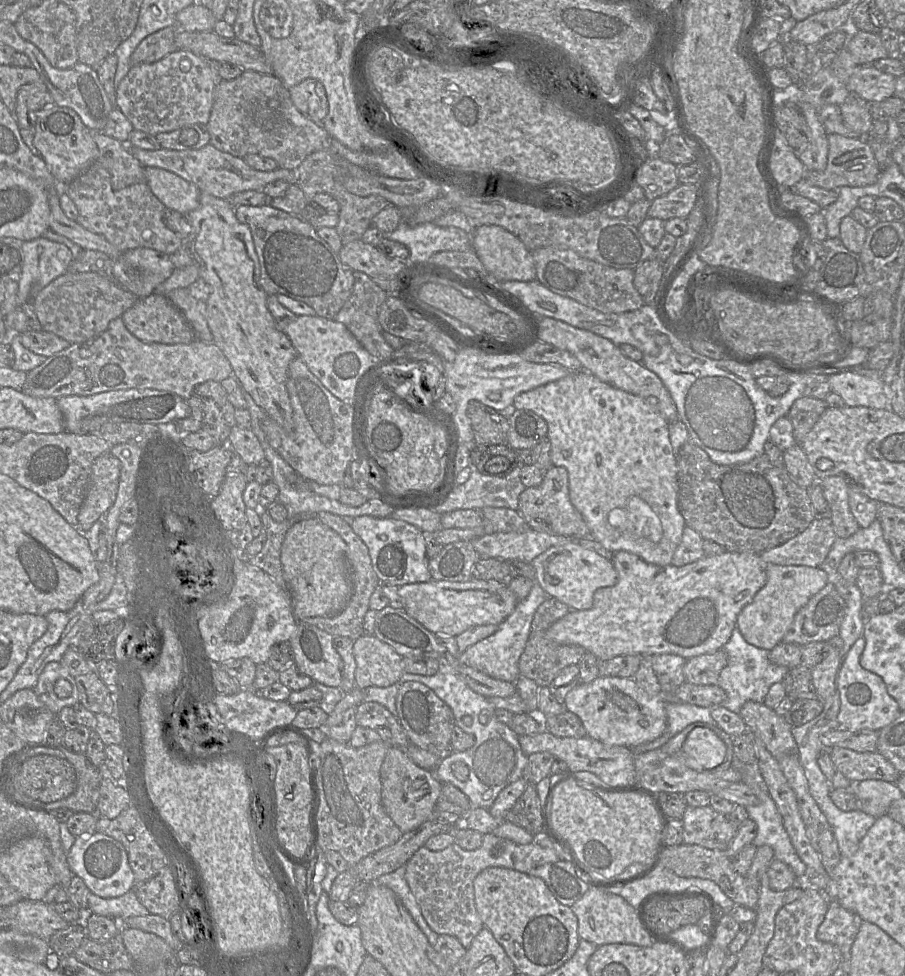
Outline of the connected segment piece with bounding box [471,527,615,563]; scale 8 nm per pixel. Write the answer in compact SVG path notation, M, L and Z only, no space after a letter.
M532 529L520 532L499 532L487 534L471 541L480 558L499 558L506 561L530 563L537 556L552 546L577 542L582 547L591 549L605 558L612 559L615 552L605 549L590 536L575 538L564 535L553 535Z

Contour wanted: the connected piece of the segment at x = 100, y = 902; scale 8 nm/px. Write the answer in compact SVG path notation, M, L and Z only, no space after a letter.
M133 889L116 898L101 898L90 892L88 911L92 914L113 918L115 921L124 921L129 917L150 914L139 902Z

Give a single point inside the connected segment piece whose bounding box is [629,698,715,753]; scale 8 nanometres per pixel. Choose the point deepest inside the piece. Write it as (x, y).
(679, 715)

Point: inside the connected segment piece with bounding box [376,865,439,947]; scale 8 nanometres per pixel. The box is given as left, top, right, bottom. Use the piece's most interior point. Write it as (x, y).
(395, 881)

